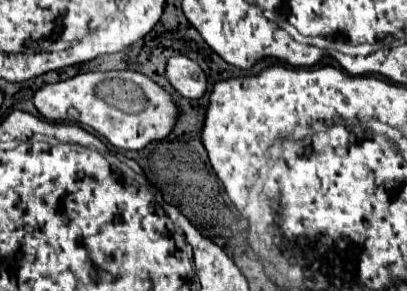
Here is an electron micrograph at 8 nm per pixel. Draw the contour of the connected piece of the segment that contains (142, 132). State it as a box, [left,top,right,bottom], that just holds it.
[33,70,179,150]

